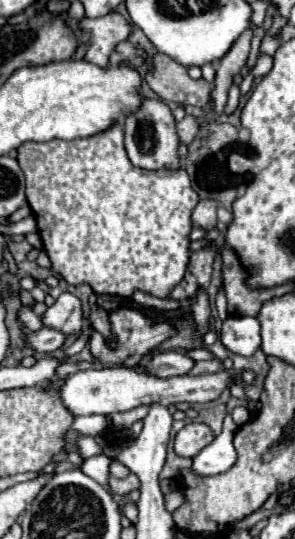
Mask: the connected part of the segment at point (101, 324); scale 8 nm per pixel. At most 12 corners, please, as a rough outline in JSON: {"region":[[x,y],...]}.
{"region":[[98,308],[90,314],[90,326],[104,338],[112,338],[116,344],[114,330],[108,322],[108,308]]}

